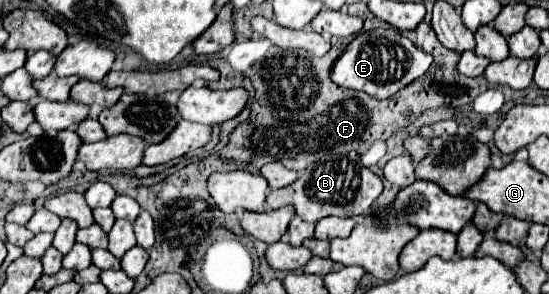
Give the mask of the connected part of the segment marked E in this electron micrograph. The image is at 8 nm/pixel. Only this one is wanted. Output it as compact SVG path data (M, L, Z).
M372 29L360 31L356 39L346 47L342 57L332 67L332 81L340 87L364 91L372 97L386 99L422 77L430 67L432 55L424 53L410 39L400 35L396 29Z

